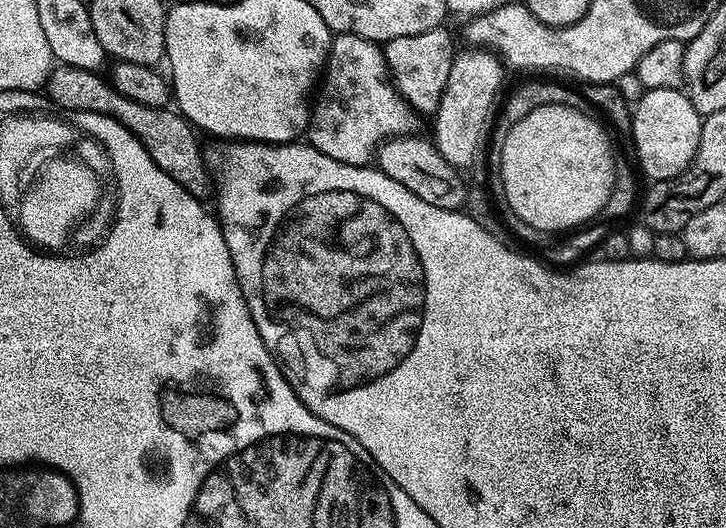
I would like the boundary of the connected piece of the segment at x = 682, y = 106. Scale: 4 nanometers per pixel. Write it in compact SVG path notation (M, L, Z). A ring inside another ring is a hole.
M650 88L632 108L632 131L630 139L636 147L635 163L640 163L639 171L649 176L649 181L669 180L685 172L692 164L694 154L700 145L700 126L702 117L692 105L692 100L680 88Z

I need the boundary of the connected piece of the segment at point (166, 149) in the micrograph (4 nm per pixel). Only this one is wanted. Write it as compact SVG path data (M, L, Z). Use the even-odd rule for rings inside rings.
M69 64L53 67L48 76L46 95L52 103L71 112L93 112L109 116L118 121L128 132L133 132L140 140L140 144L150 154L156 163L174 182L178 182L194 198L208 202L214 196L214 176L208 173L208 164L204 161L204 152L200 149L200 140L194 129L188 125L188 120L178 113L172 112L171 107L151 108L142 106L130 98L126 98L113 87L107 79L100 77L99 71L91 72L75 68ZM213 180L213 188L212 188Z

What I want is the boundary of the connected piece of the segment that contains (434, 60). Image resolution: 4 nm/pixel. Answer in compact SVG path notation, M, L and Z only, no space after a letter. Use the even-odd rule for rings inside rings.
M447 27L431 28L422 34L406 34L402 38L394 38L383 45L384 60L388 64L388 74L392 77L397 92L403 96L405 103L413 113L431 117L438 110L442 102L442 94L446 90L446 78L450 78L450 66L454 59L452 52L452 36Z

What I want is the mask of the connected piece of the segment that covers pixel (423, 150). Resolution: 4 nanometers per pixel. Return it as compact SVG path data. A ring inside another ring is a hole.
M405 134L394 136L384 141L374 153L375 163L381 172L385 172L394 182L406 186L410 194L418 194L422 202L430 202L430 206L460 210L465 207L469 189L464 188L464 180L461 173L442 158L442 154L436 148L431 139L423 140L417 134Z

